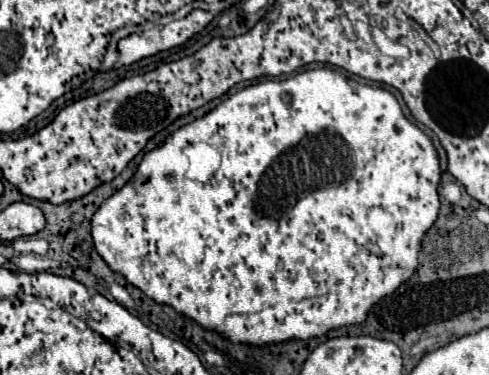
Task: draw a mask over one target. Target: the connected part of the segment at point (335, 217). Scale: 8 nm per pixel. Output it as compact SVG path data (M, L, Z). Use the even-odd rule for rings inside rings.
M314 68L286 80L266 80L252 84L220 102L206 116L170 134L166 144L144 156L132 180L96 210L92 216L92 238L94 248L114 272L120 272L130 284L138 286L152 300L168 304L180 314L196 320L202 328L216 330L232 342L246 342L256 346L292 338L308 340L324 336L326 332L340 326L364 322L368 310L380 298L392 294L416 272L422 236L434 224L440 210L436 190L438 182L440 164L432 140L418 126L404 118L398 100L388 90L354 82L330 68ZM196 142L210 144L222 156L220 168L206 182L194 182L186 178L188 160L184 156L184 148Z

